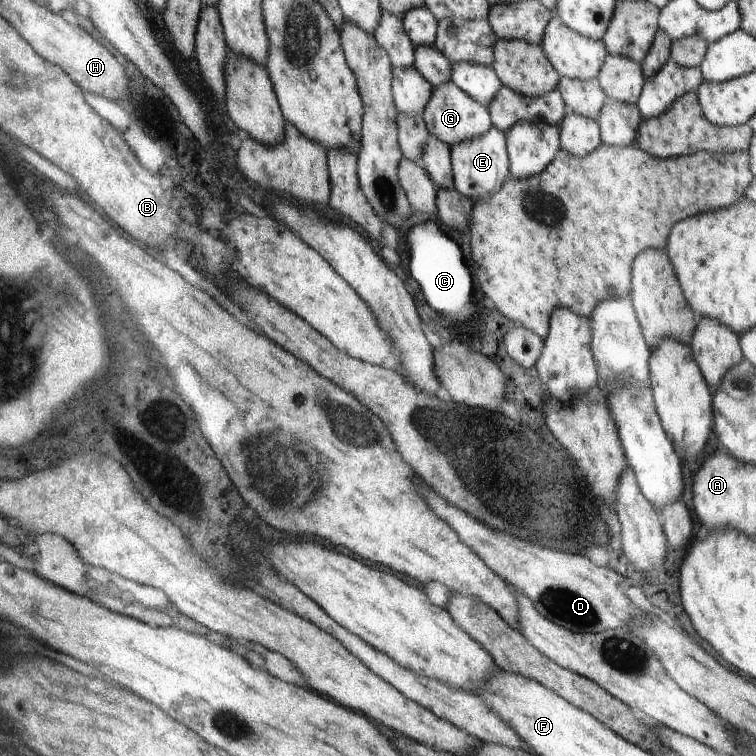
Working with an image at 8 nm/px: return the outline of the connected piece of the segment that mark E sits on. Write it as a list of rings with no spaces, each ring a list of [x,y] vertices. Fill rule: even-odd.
[[[492,126],[486,135],[470,139],[466,143],[451,146],[451,163],[453,168],[453,184],[465,197],[473,202],[478,199],[489,199],[498,192],[502,184],[509,178],[508,141],[501,129]]]

